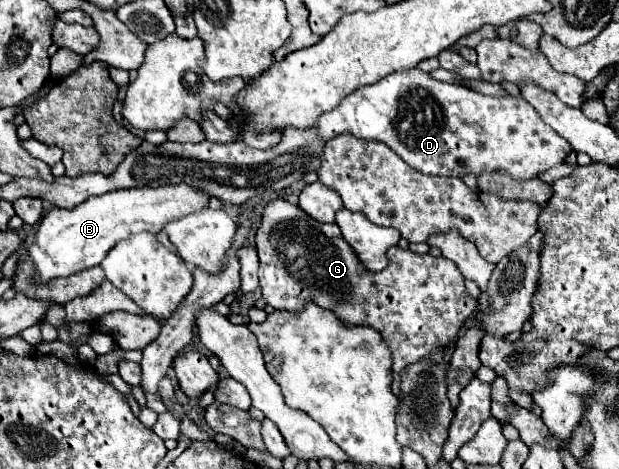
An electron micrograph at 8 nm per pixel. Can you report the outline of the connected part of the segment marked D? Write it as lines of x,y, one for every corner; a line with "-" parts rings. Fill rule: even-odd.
420,68
394,72
376,84
354,90
338,108
322,114
316,126
324,140
342,132
378,140
388,144
410,168
448,178
494,170
506,172
514,180
530,180
562,164
572,152
572,146
544,124
524,98
484,96
462,84
438,82

